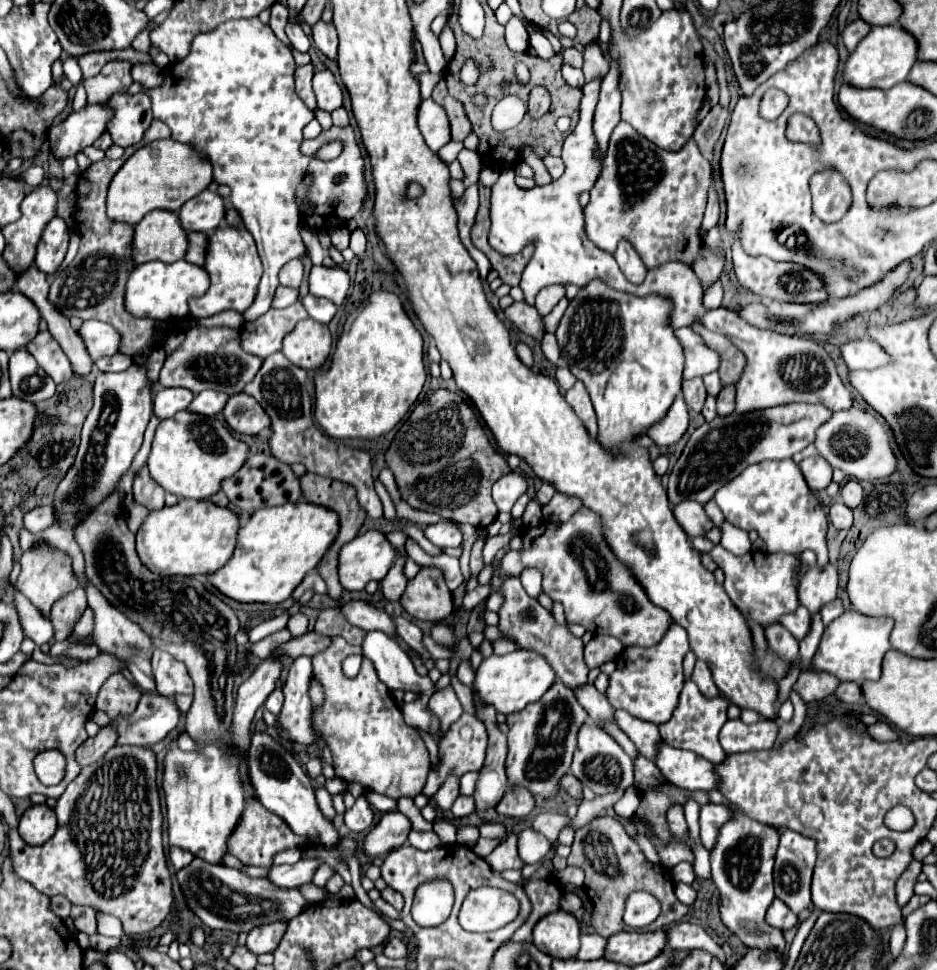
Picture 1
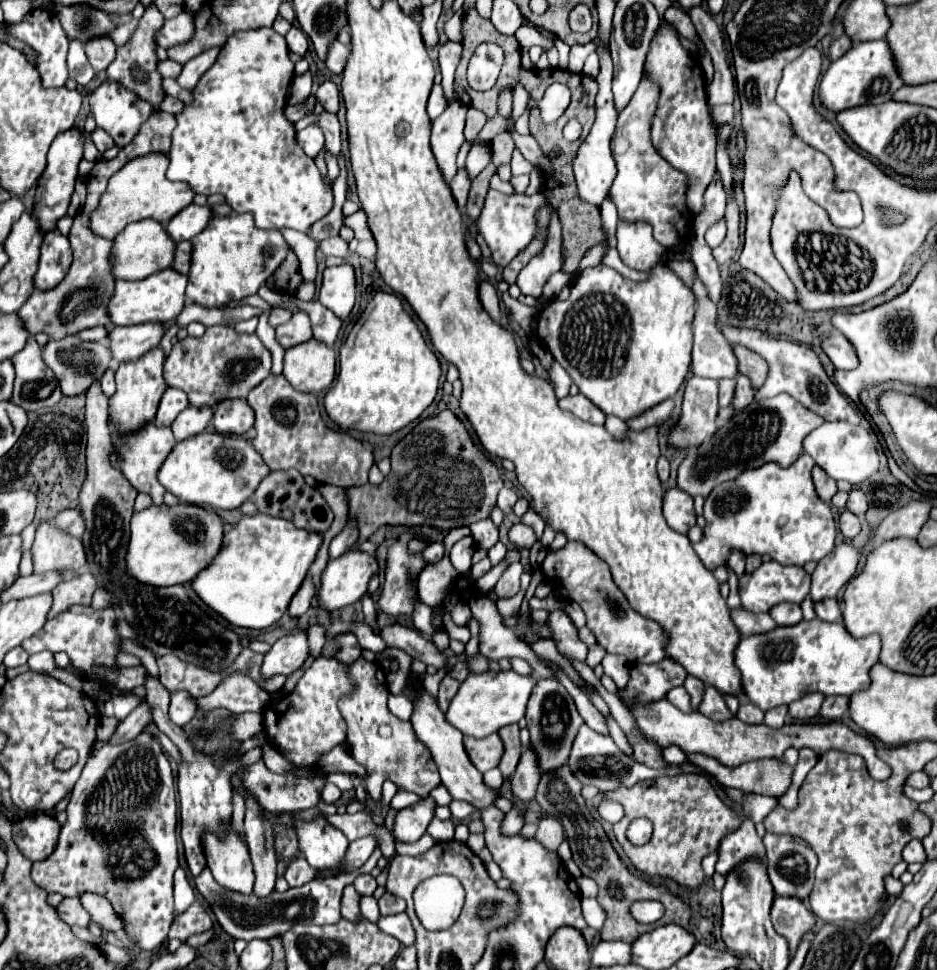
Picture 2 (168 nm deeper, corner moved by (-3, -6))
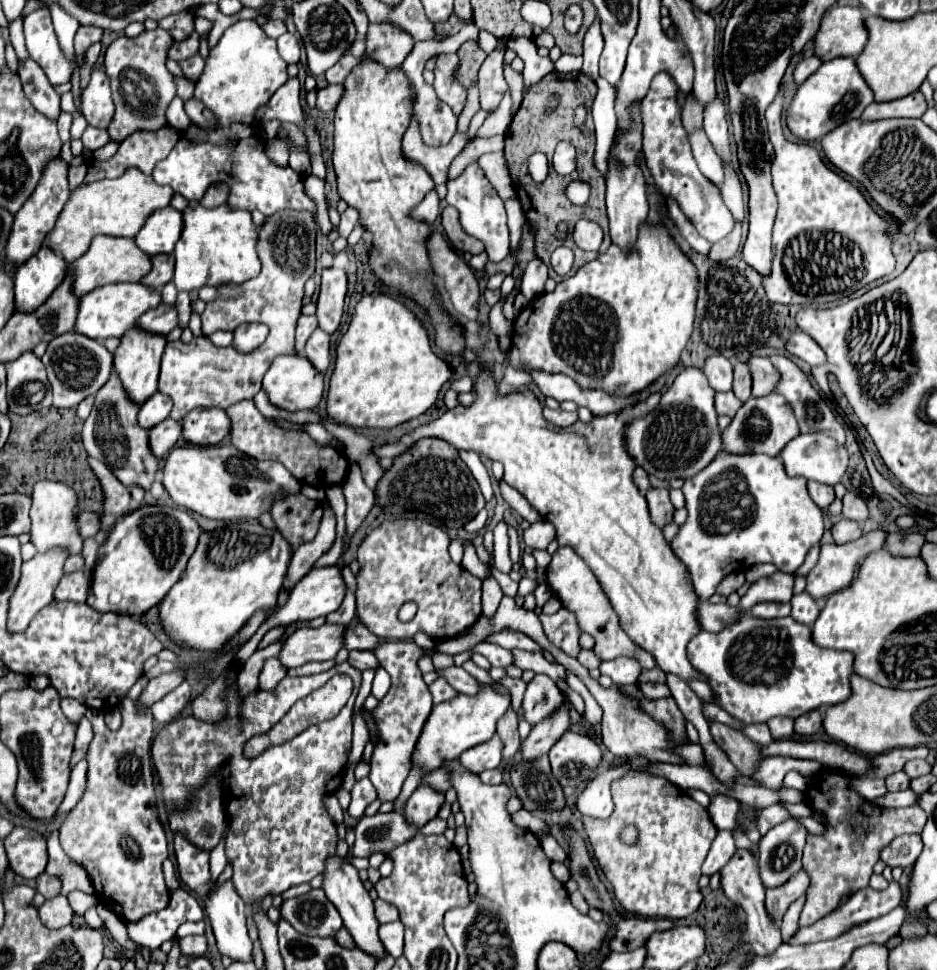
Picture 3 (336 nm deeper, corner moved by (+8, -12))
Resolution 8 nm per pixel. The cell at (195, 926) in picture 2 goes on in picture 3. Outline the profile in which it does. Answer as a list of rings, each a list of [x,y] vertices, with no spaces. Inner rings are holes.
[[[178,888],[172,892],[168,908],[146,914],[138,922],[126,920],[124,924],[126,924],[130,940],[136,946],[154,950],[154,948],[160,948],[162,942],[172,940],[180,924],[198,922],[202,918],[204,918],[204,910],[200,900],[192,892]]]

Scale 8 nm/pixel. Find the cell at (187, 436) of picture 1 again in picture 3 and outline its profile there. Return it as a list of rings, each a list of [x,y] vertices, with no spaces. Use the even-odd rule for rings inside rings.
[[[180,446],[170,452],[166,458],[164,470],[162,470],[162,484],[172,496],[176,506],[182,506],[186,510],[192,510],[204,518],[212,520],[256,520],[260,514],[270,512],[272,504],[280,498],[286,498],[290,494],[300,494],[300,480],[292,478],[292,474],[280,466],[280,462],[270,462],[270,460],[256,460],[248,458],[246,454],[240,454],[234,446]]]

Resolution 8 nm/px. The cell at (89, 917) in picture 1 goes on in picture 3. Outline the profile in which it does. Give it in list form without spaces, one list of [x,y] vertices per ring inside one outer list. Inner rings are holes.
[[[58,894],[56,898],[46,900],[46,902],[38,908],[38,916],[40,916],[42,924],[48,926],[48,928],[62,928],[62,926],[66,926],[66,924],[72,922],[74,912],[72,912],[66,896],[60,896],[60,894]]]

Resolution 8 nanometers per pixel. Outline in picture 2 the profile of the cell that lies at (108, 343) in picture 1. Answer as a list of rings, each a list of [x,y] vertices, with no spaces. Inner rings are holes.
[[[139,324],[139,326],[115,326],[109,330],[107,346],[111,358],[117,364],[139,360],[139,356],[159,346],[163,338],[163,324]]]

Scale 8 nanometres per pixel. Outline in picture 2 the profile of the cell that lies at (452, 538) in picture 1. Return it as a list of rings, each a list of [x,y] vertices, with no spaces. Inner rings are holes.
[[[463,536],[459,542],[455,542],[453,552],[451,552],[451,562],[453,562],[457,572],[471,568],[473,552],[475,552],[475,542],[473,542],[471,536]]]

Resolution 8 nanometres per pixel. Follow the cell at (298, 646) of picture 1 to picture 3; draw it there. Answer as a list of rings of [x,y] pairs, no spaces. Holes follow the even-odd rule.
[[[350,652],[350,660],[352,666],[356,666],[358,670],[366,670],[366,668],[380,668],[378,658],[374,656],[374,652]]]

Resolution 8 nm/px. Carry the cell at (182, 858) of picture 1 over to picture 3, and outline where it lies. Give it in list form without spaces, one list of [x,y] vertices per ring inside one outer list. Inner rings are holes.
[[[176,834],[174,840],[176,848],[176,860],[178,860],[178,872],[182,884],[198,894],[200,898],[208,896],[214,890],[214,882],[208,870],[208,852],[192,846],[188,840],[184,840],[180,834]]]

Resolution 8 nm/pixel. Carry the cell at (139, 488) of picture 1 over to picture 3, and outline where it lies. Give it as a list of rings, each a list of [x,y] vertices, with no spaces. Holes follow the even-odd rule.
[[[112,372],[112,378],[96,392],[94,406],[90,416],[84,420],[82,428],[82,442],[86,452],[108,466],[108,470],[124,484],[132,486],[138,484],[142,488],[150,488],[150,484],[156,478],[158,472],[158,460],[152,458],[152,452],[148,450],[148,434],[144,428],[138,426],[136,414],[138,404],[128,398],[128,392],[124,390],[118,374]]]

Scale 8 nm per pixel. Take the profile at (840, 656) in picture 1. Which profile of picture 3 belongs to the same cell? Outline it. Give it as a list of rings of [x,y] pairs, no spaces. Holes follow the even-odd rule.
[[[740,612],[738,620],[724,630],[712,632],[698,632],[688,644],[688,660],[694,670],[700,672],[702,680],[712,686],[712,694],[716,704],[726,710],[732,718],[740,720],[742,724],[756,724],[766,722],[774,716],[788,716],[798,718],[810,710],[826,708],[848,700],[850,696],[850,674],[852,670],[852,654],[838,652],[838,650],[824,650],[812,642],[810,628],[798,624],[790,616],[762,620],[754,618],[750,612]]]

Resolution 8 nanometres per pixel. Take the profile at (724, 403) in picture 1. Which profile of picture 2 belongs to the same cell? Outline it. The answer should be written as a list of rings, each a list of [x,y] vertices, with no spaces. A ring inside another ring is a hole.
[[[737,376],[737,386],[735,386],[735,396],[731,406],[735,410],[743,410],[747,404],[751,404],[751,400],[753,400],[753,388],[749,380],[745,376]]]

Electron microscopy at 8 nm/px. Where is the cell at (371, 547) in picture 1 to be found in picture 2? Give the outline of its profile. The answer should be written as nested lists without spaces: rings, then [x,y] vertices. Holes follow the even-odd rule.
[[[349,550],[343,556],[329,560],[321,574],[319,604],[325,610],[339,610],[359,602],[367,594],[371,578],[377,574],[377,558],[361,550]]]

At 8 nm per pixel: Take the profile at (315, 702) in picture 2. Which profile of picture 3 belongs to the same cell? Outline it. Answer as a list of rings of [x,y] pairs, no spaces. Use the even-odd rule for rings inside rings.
[[[348,662],[334,666],[328,672],[314,674],[314,676],[286,676],[278,682],[274,690],[260,690],[256,688],[248,696],[240,696],[236,678],[224,680],[224,702],[226,702],[226,716],[220,722],[202,722],[194,716],[178,716],[170,724],[166,724],[152,742],[152,762],[156,768],[156,774],[162,784],[162,796],[166,812],[174,810],[186,810],[190,802],[194,800],[196,792],[204,788],[208,778],[220,778],[220,790],[222,790],[222,808],[226,812],[228,820],[228,834],[226,834],[226,856],[232,864],[232,884],[238,892],[238,896],[246,904],[262,902],[266,896],[278,896],[284,890],[310,882],[314,876],[324,872],[324,862],[330,856],[336,856],[336,842],[338,832],[334,820],[328,816],[328,810],[324,806],[324,798],[334,794],[342,782],[344,782],[344,768],[348,764],[350,746],[352,746],[352,706],[358,696],[360,684],[362,684],[362,672],[352,668]],[[346,674],[354,682],[352,696],[348,700],[348,706],[340,710],[340,714],[332,720],[320,722],[298,734],[294,740],[268,748],[262,756],[248,760],[242,754],[244,744],[254,736],[268,732],[282,716],[304,696],[310,692],[322,688],[332,676]]]

